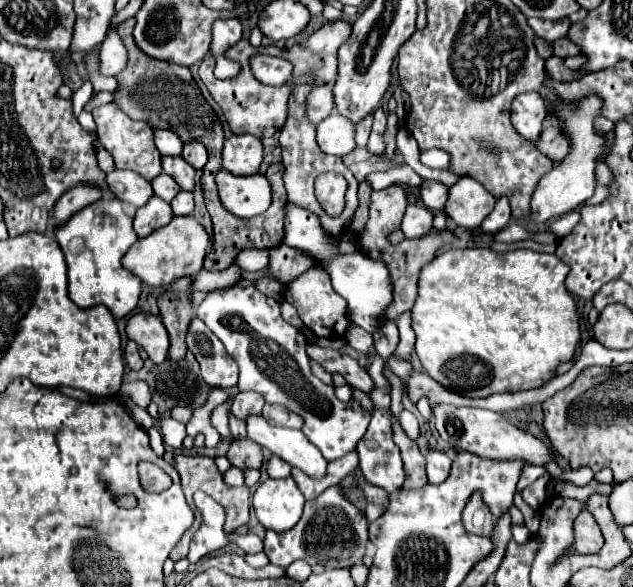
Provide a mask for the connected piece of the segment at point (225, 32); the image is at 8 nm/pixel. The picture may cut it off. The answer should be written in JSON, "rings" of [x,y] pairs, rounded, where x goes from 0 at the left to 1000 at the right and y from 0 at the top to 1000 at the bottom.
{"rings":[[[344,34],[338,41],[338,72],[335,72],[335,92],[351,95],[360,82],[367,82],[382,65],[382,41],[379,34]]]}

